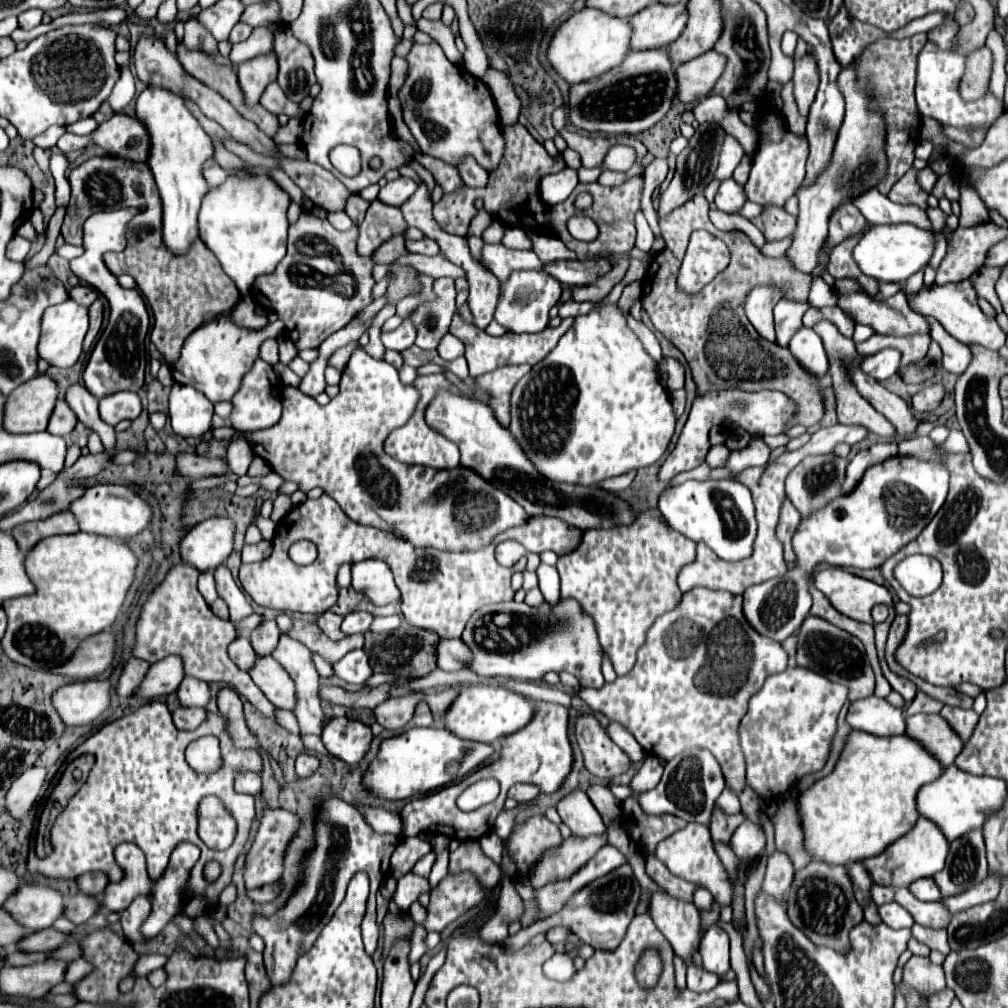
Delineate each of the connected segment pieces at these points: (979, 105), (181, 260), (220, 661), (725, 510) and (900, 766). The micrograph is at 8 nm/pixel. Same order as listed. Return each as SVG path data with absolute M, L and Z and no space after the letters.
M928 42L918 58L918 76L916 76L916 102L918 110L924 118L934 118L942 124L950 124L956 128L968 126L968 124L984 124L990 128L994 120L1004 112L1004 104L996 100L990 92L986 92L984 98L974 102L964 102L958 94L958 84L964 72L964 56L956 56L952 52L940 50L936 44Z
M94 156L74 168L68 176L68 182L72 196L62 222L62 236L68 244L82 244L82 224L90 214L112 212L120 208L136 210L134 232L126 234L126 250L122 254L106 254L104 258L112 274L128 274L138 282L138 290L154 312L150 340L162 354L164 364L174 364L190 332L194 332L210 318L218 318L236 306L240 300L236 284L226 276L218 258L204 246L202 240L196 238L194 246L190 246L184 256L176 256L166 248L162 240L162 200L146 162Z
M176 564L168 570L166 578L152 590L148 600L142 604L136 622L136 646L132 648L132 656L142 658L150 664L166 656L180 656L186 674L204 682L218 682L232 686L262 714L274 720L274 706L264 698L262 690L252 682L248 672L240 670L228 658L226 648L234 640L236 630L230 622L220 620L204 602L202 594L196 588L198 574L200 572L188 564Z
M688 480L680 486L666 490L660 496L658 508L668 524L694 542L706 542L720 558L742 560L750 556L756 538L754 502L750 490L734 480Z
M854 730L848 734L834 770L826 778L816 780L806 792L798 796L798 818L804 832L802 844L806 852L826 864L852 864L880 854L888 842L894 842L904 834L904 830L914 826L914 822L920 818L916 810L916 792L924 784L936 780L940 774L942 766L936 762L936 758L922 750L918 742L910 742L906 734L874 736Z

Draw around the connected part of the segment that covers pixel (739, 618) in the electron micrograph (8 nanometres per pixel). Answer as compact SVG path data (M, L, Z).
M696 586L682 594L682 600L674 610L656 618L656 622L646 632L646 640L636 656L636 664L626 676L604 684L600 690L582 688L580 698L592 710L606 714L612 722L622 724L652 756L670 760L686 748L708 748L722 766L730 788L740 794L746 782L746 766L738 740L738 724L748 712L748 700L762 688L764 680L786 668L788 656L784 648L770 638L762 638L746 622L742 614L742 596Z

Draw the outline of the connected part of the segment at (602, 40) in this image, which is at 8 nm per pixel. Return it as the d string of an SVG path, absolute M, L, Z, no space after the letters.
M584 8L572 14L566 22L562 22L552 34L548 46L548 62L568 84L578 84L594 78L596 74L604 74L622 62L622 58L630 52L630 24L620 18L610 18L600 10Z

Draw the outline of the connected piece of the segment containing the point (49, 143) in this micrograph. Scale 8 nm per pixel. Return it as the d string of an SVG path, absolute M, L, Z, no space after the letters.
M50 126L46 132L42 132L40 136L36 136L36 138L32 138L32 142L36 144L36 146L40 146L40 148L54 148L56 146L56 142L58 142L58 138L62 136L66 132L66 128L62 128L62 126Z

